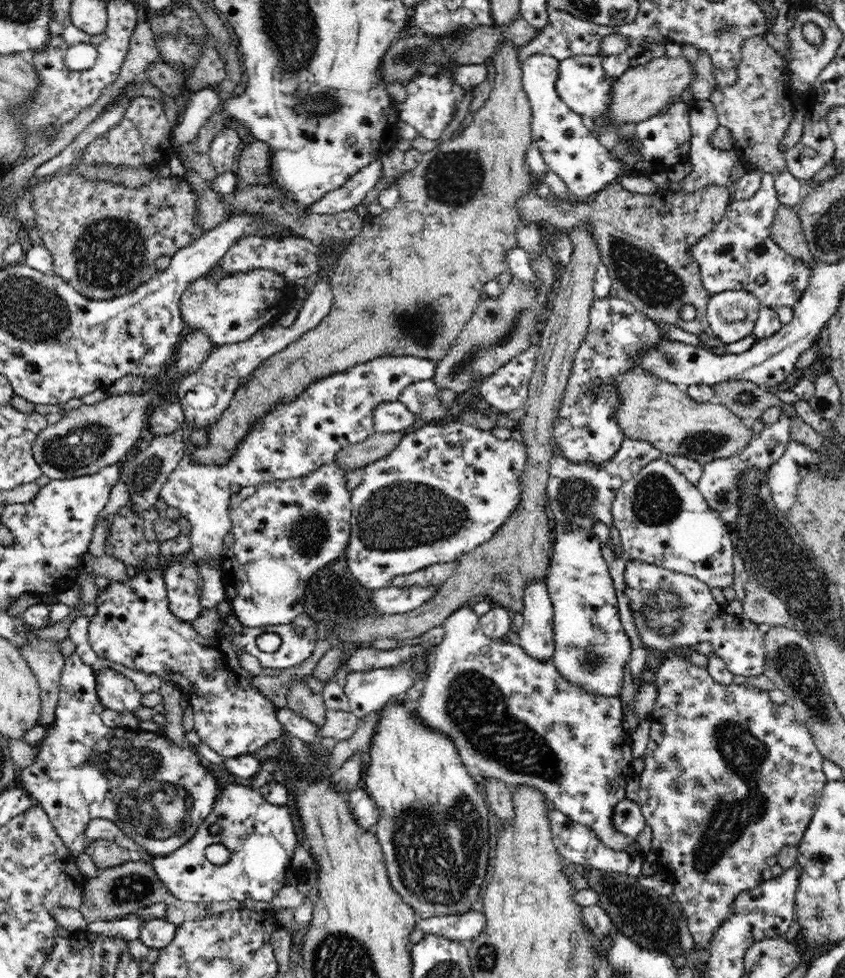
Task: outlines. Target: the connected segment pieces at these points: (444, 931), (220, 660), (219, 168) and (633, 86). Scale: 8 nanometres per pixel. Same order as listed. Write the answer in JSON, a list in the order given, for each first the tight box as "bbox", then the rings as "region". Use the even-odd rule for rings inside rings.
[{"bbox":[416,909,486,944],"region":[[[470,909],[465,913],[422,918],[416,922],[416,928],[426,935],[440,935],[446,939],[469,944],[478,934],[484,932],[485,924],[486,917],[483,913]]]},{"bbox":[87,563,321,759],"region":[[[156,563],[149,567],[156,568],[156,570],[142,570],[132,580],[110,584],[106,592],[102,592],[100,596],[95,597],[94,602],[97,606],[97,612],[96,616],[92,618],[92,622],[87,622],[87,631],[89,644],[96,652],[96,655],[111,663],[118,663],[119,666],[124,666],[129,670],[158,675],[158,678],[163,681],[172,681],[180,686],[183,694],[188,694],[188,698],[190,698],[188,702],[192,702],[192,710],[194,710],[193,728],[196,729],[200,742],[208,744],[212,750],[222,754],[226,759],[250,755],[256,750],[260,750],[262,746],[266,746],[266,742],[278,738],[282,734],[283,726],[277,719],[276,708],[272,706],[272,702],[268,698],[264,698],[260,692],[256,692],[250,686],[250,672],[246,672],[245,669],[240,667],[238,654],[234,652],[234,648],[238,646],[240,650],[246,650],[250,655],[259,658],[259,662],[264,669],[284,669],[298,666],[300,662],[304,662],[306,658],[312,656],[312,652],[315,650],[315,642],[321,632],[321,626],[316,623],[312,616],[304,612],[298,615],[290,624],[260,628],[244,626],[244,636],[234,636],[232,642],[225,634],[224,638],[214,636],[214,640],[212,638],[202,638],[188,624],[188,621],[180,622],[180,617],[174,616],[172,609],[169,607],[169,596],[164,581],[166,564]],[[264,632],[274,632],[282,639],[280,648],[276,652],[272,652],[272,654],[262,652],[256,645],[256,639]]]},{"bbox":[207,127,242,175],"region":[[[223,127],[214,136],[214,140],[210,142],[210,148],[207,149],[207,154],[218,175],[235,170],[238,152],[242,145],[238,131],[233,128]]]},{"bbox":[608,55,694,125],"region":[[[682,55],[652,59],[642,66],[633,65],[620,78],[616,78],[614,94],[610,95],[613,96],[613,102],[608,117],[614,123],[626,125],[662,113],[670,103],[680,98],[682,92],[690,86],[692,78],[694,78],[694,70]]]}]

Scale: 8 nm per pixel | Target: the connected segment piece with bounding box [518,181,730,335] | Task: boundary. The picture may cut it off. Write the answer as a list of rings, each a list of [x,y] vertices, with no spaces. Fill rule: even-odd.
[[[612,182],[589,199],[570,202],[556,198],[542,198],[534,193],[520,198],[518,209],[530,223],[545,223],[549,226],[572,230],[574,227],[585,226],[598,247],[601,266],[606,266],[610,275],[611,288],[617,290],[617,296],[630,302],[639,312],[654,321],[672,324],[683,331],[697,334],[710,332],[707,320],[707,304],[711,296],[705,288],[701,276],[700,265],[691,250],[698,239],[712,232],[722,213],[726,212],[726,204],[730,202],[728,185],[708,184],[698,192],[675,192],[670,188],[658,190],[651,194],[639,194],[627,191],[620,182]],[[690,304],[696,308],[697,315],[693,320],[684,321],[678,314],[682,306]]]

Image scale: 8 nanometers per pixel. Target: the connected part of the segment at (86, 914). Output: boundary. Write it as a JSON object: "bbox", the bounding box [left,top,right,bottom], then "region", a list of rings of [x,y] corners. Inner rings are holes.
{"bbox":[79,860,171,923],"region":[[[130,860],[98,872],[95,878],[86,880],[82,888],[82,895],[84,895],[84,902],[82,902],[79,911],[87,923],[125,918],[138,909],[158,902],[168,903],[171,900],[171,894],[160,882],[152,864],[144,860]]]}

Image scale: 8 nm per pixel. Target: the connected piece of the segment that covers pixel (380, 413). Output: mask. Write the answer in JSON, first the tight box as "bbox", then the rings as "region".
{"bbox":[371,400,421,432],"region":[[[399,400],[376,404],[371,414],[374,415],[374,430],[378,432],[409,432],[421,424],[418,416]]]}

